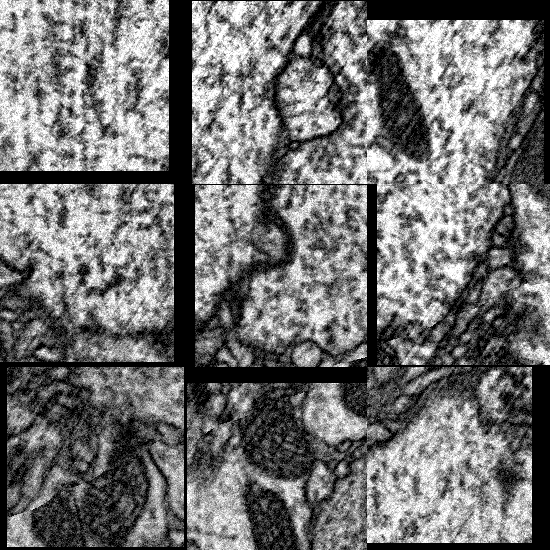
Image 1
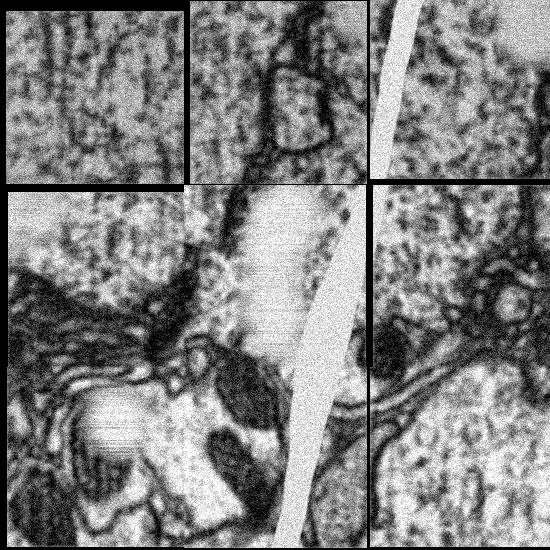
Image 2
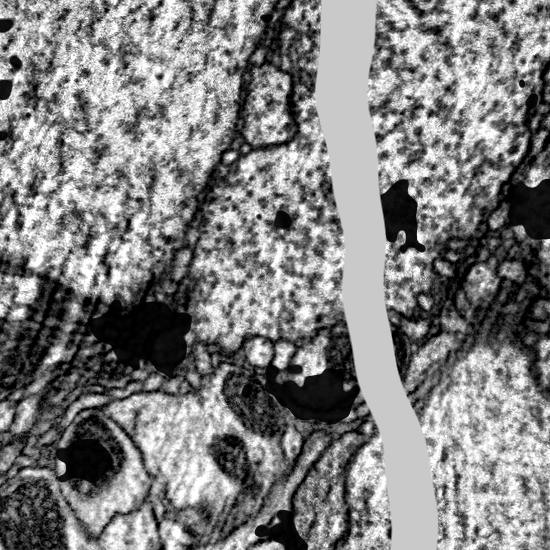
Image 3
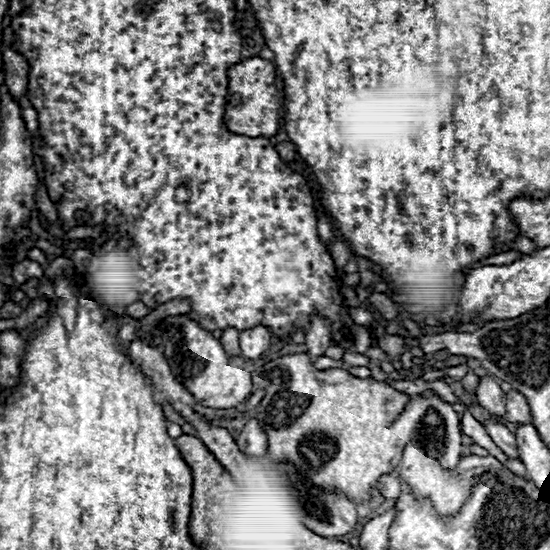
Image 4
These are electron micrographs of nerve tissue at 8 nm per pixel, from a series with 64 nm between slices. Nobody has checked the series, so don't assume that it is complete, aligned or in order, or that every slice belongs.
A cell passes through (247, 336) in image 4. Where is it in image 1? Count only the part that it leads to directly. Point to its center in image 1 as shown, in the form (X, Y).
(306, 355)

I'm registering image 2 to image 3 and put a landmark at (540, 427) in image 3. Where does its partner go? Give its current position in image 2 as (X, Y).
(532, 421)

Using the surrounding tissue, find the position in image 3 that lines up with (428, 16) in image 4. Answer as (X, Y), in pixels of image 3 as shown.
(90, 23)

